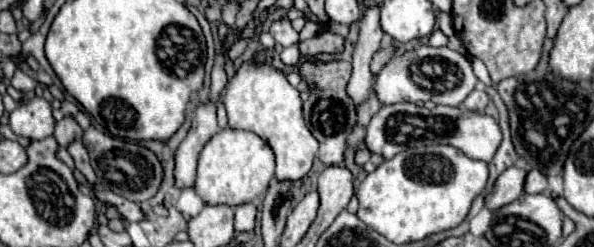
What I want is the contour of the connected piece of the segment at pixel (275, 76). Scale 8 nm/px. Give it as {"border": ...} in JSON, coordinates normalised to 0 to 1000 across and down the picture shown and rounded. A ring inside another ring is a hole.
{"border":[[[429,211],[419,251],[409,251],[382,340],[375,421],[389,518],[426,526],[456,583],[466,640],[466,729],[503,729],[524,688],[537,583],[513,510],[503,364],[490,348],[483,308],[456,251],[460,235],[446,211]]]}

